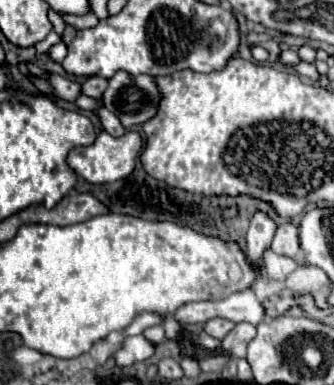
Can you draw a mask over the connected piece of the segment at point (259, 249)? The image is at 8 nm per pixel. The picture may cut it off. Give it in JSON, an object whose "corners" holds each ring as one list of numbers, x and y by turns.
{"corners":[[259,210,253,214,249,230,247,230,247,256,249,256,249,260,253,260,253,264,263,266,261,254,271,244,275,228,277,228,277,224,273,222,273,218,267,212]]}

